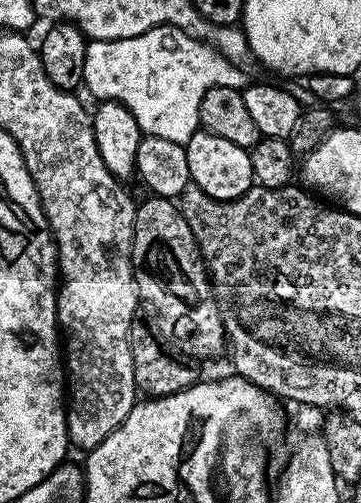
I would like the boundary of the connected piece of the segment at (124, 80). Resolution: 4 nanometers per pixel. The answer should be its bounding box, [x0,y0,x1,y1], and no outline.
[83,26,248,143]

